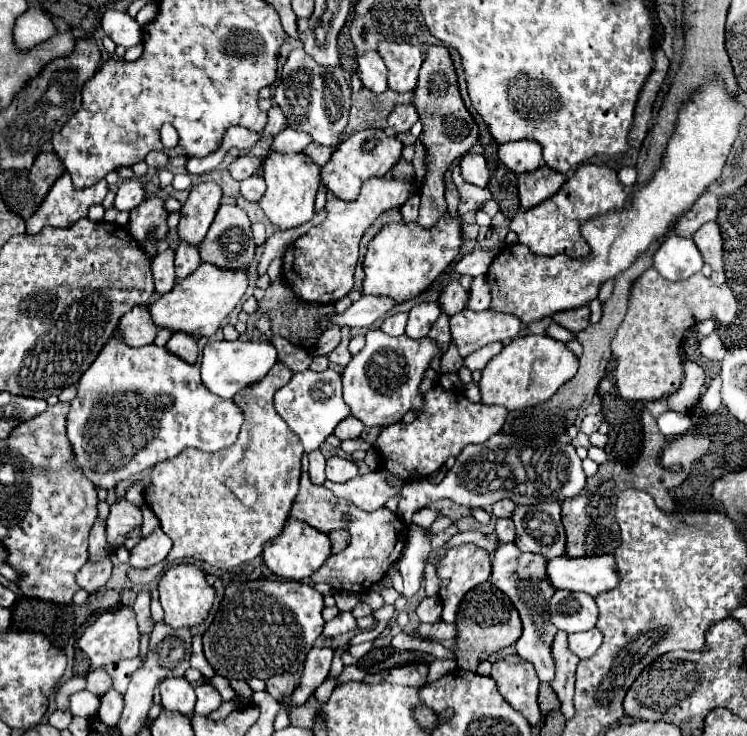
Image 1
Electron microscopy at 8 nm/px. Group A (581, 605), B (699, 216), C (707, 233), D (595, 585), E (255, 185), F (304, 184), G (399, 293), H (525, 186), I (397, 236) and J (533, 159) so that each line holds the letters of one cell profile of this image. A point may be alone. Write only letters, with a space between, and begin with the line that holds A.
A
B
C
D
E
F
G I
H
J

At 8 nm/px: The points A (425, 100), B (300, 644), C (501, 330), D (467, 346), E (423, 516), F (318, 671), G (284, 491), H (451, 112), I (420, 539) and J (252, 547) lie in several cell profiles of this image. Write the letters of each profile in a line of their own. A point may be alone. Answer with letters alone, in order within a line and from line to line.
A H
B
C D
E
F
G J
I

